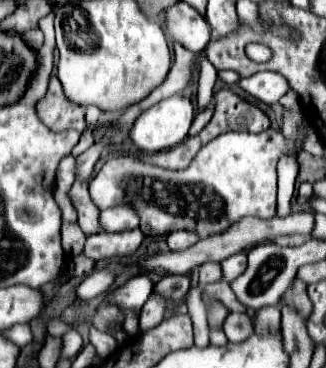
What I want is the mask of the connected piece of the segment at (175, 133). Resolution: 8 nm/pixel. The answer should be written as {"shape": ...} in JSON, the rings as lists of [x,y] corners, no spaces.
{"shape":[[[169,97],[147,109],[131,127],[129,139],[139,151],[157,153],[179,145],[193,123],[193,105],[185,97]]]}

